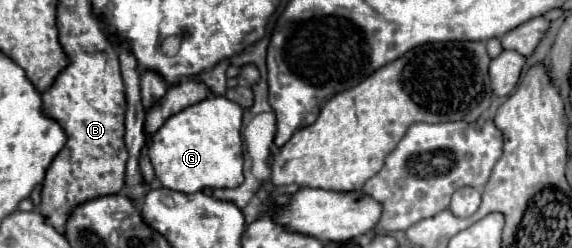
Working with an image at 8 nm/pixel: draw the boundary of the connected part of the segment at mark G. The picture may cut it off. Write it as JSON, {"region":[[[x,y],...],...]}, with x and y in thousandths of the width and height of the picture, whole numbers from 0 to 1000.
{"region":[[[392,387],[360,395],[346,419],[336,419],[336,427],[322,435],[318,452],[297,468],[283,500],[283,516],[276,516],[269,532],[266,581],[259,597],[259,637],[266,653],[273,718],[280,726],[280,742],[287,758],[311,766],[311,774],[346,774],[353,758],[413,758],[413,750],[420,750],[427,734],[420,516],[423,516],[423,435]]]}

